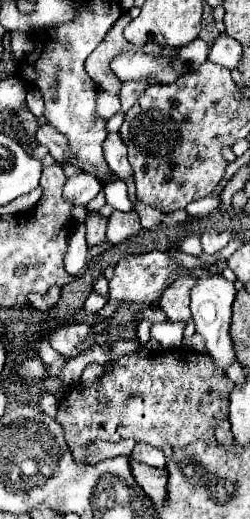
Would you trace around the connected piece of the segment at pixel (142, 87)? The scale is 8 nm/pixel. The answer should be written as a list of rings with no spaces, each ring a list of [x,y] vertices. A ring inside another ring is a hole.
[[[147,78],[145,82],[123,82],[121,94],[119,94],[121,104],[123,104],[121,112],[127,112],[127,110],[137,102],[139,94],[143,94],[151,84],[155,84],[155,82],[153,82],[153,78]]]

